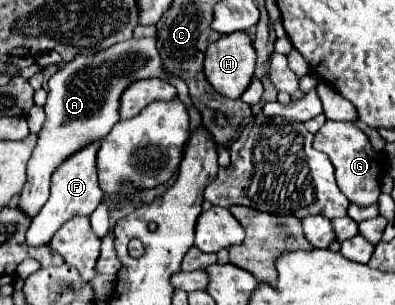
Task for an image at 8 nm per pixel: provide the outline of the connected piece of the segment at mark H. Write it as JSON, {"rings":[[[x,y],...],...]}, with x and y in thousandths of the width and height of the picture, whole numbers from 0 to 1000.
{"rings":[[[577,108],[562,115],[552,134],[532,141],[522,161],[516,187],[516,246],[522,266],[562,311],[562,318],[587,318],[603,325],[623,285],[633,279],[633,259],[643,246],[648,220],[648,167],[638,154],[638,134],[623,108]]]}

